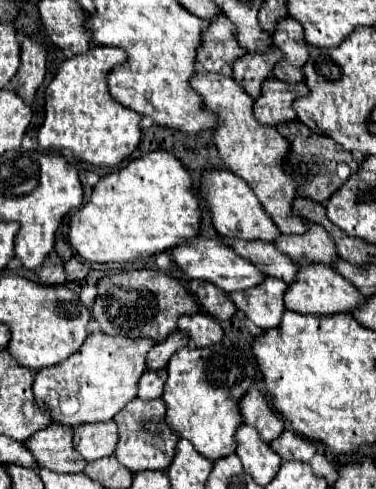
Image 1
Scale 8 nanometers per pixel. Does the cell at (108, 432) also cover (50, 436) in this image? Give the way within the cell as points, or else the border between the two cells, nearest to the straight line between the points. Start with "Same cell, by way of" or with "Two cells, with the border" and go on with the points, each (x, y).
Two cells, with the border (73, 429), (73, 449), (77, 450), (77, 453), (86, 461), (86, 463)

